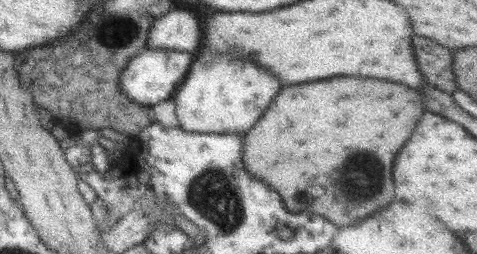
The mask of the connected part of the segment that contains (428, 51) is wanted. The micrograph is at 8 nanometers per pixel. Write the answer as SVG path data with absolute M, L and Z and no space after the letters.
M413 36L413 50L424 81L443 92L455 92L458 86L453 72L451 50L423 36Z

